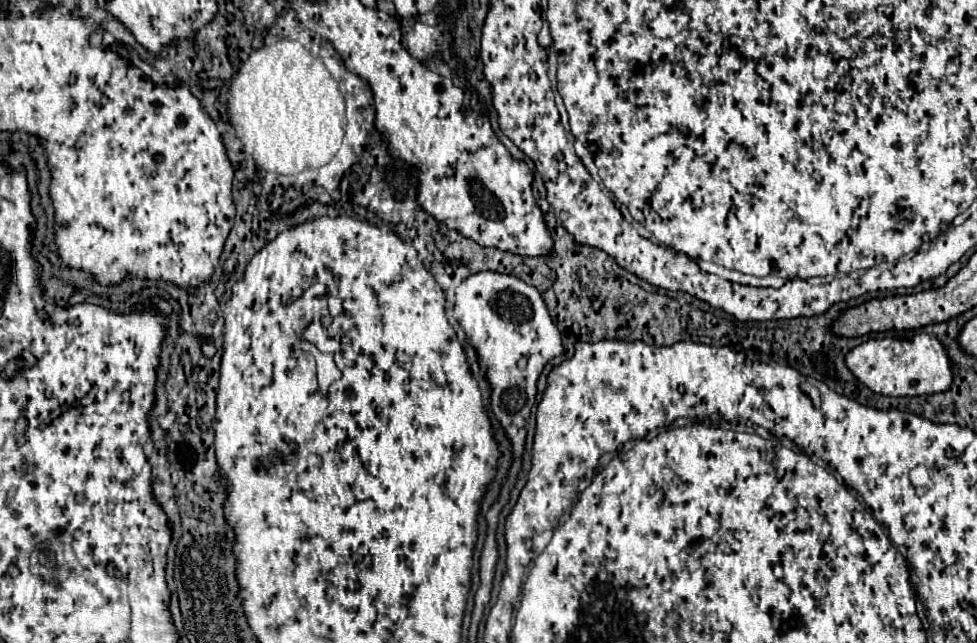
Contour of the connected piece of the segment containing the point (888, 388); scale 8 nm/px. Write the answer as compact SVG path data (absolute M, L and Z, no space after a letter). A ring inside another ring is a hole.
M915 334L911 338L867 340L847 354L849 370L873 392L885 396L927 396L947 392L955 382L955 368L941 340L931 334Z

